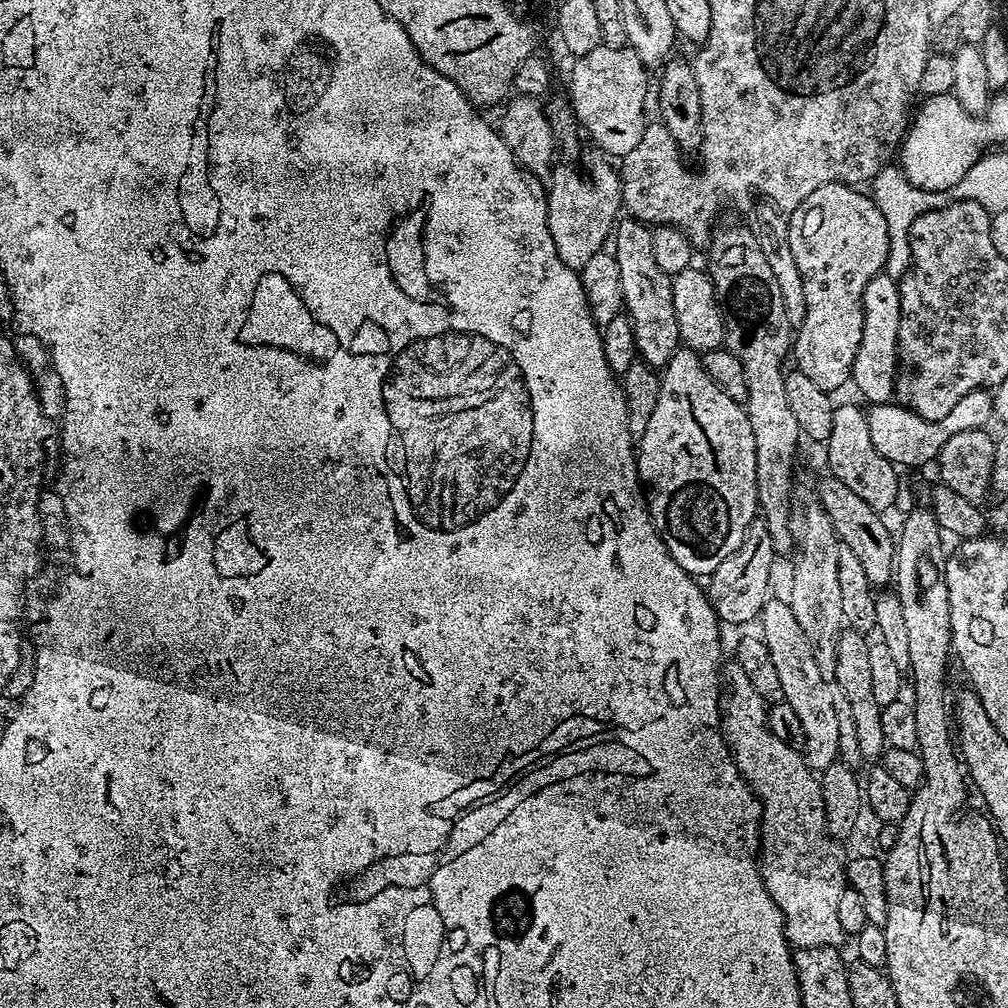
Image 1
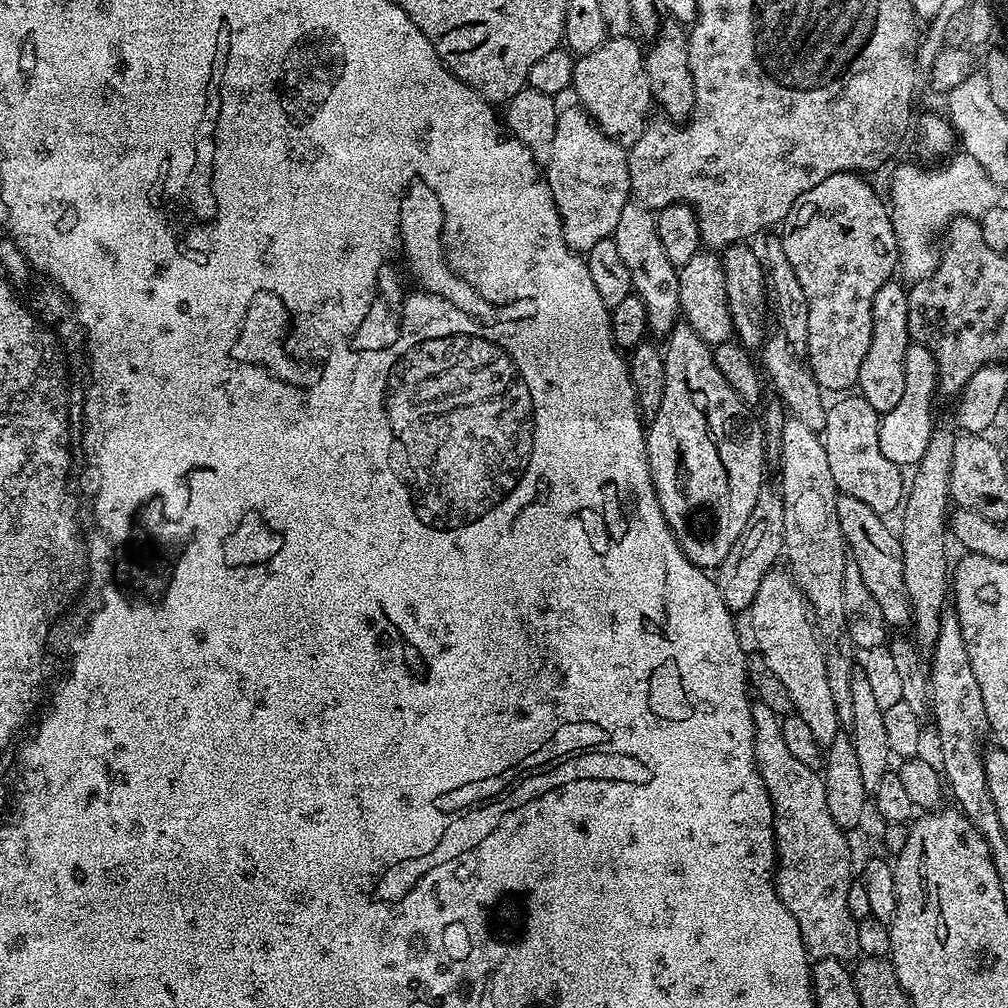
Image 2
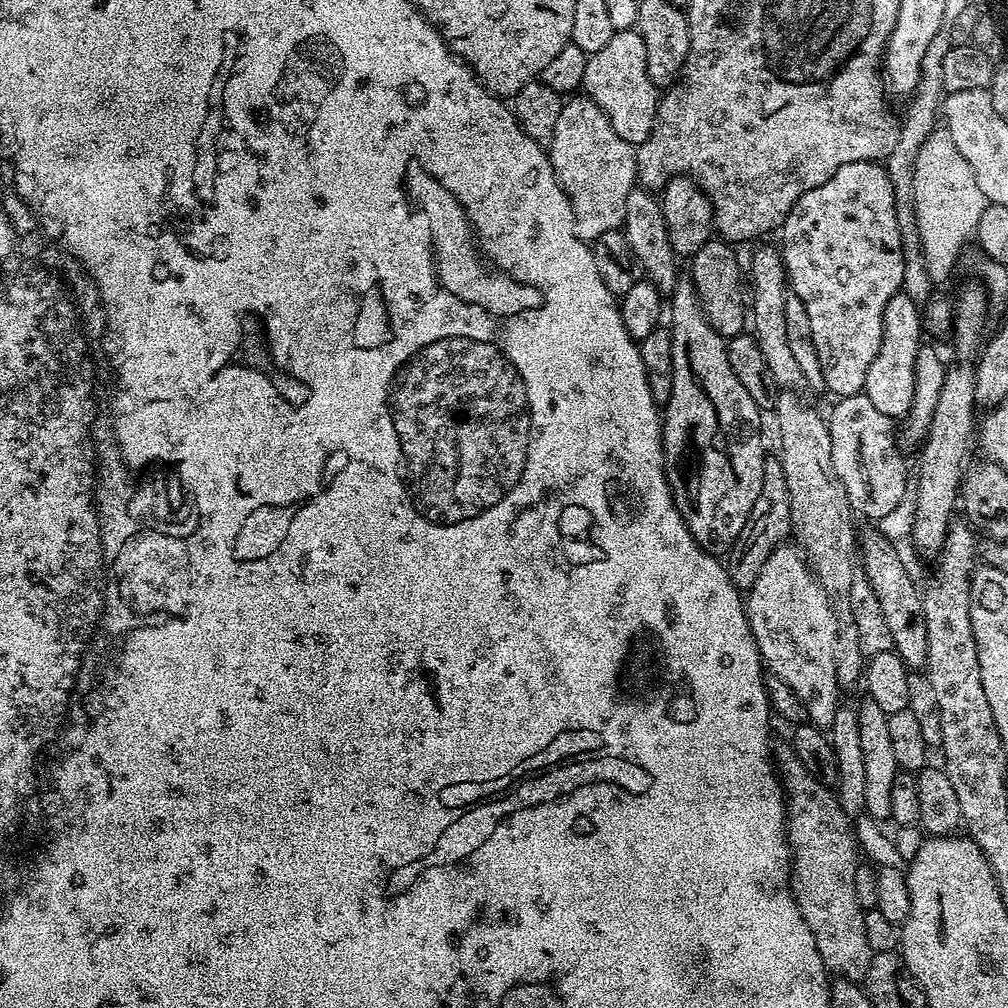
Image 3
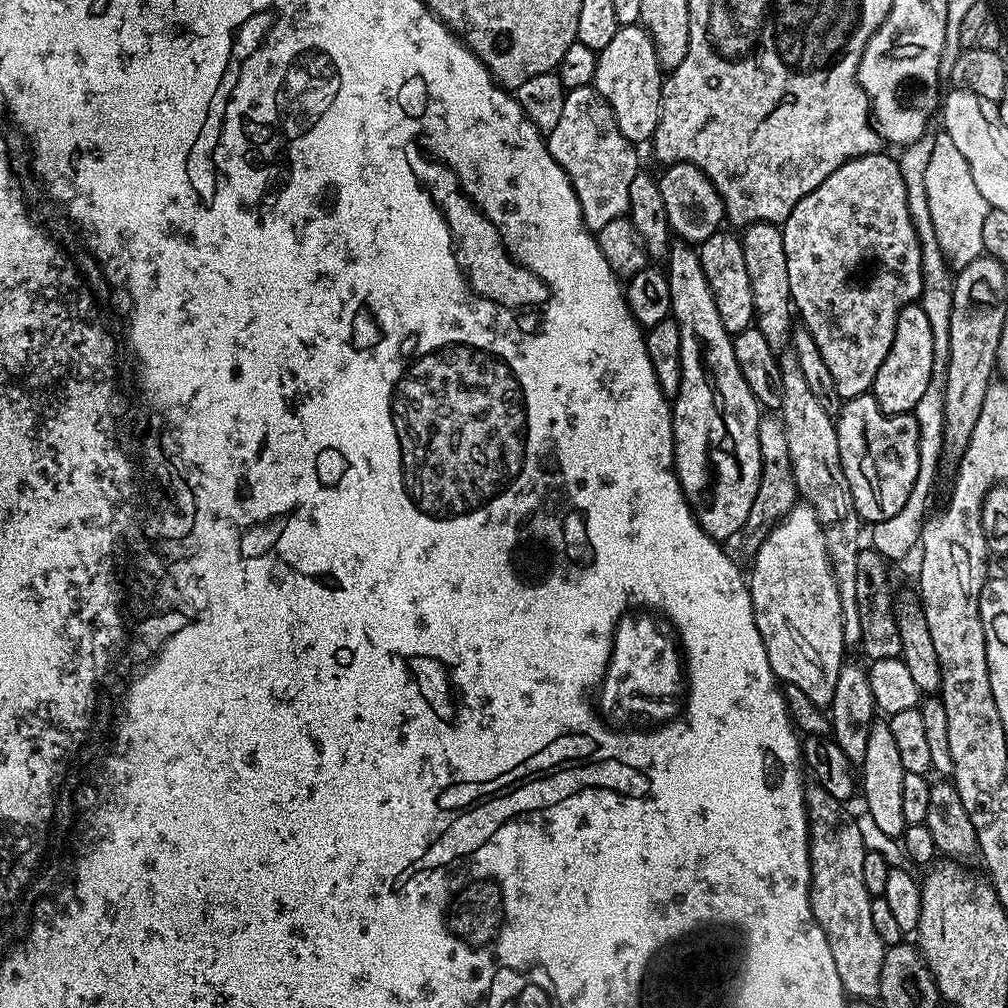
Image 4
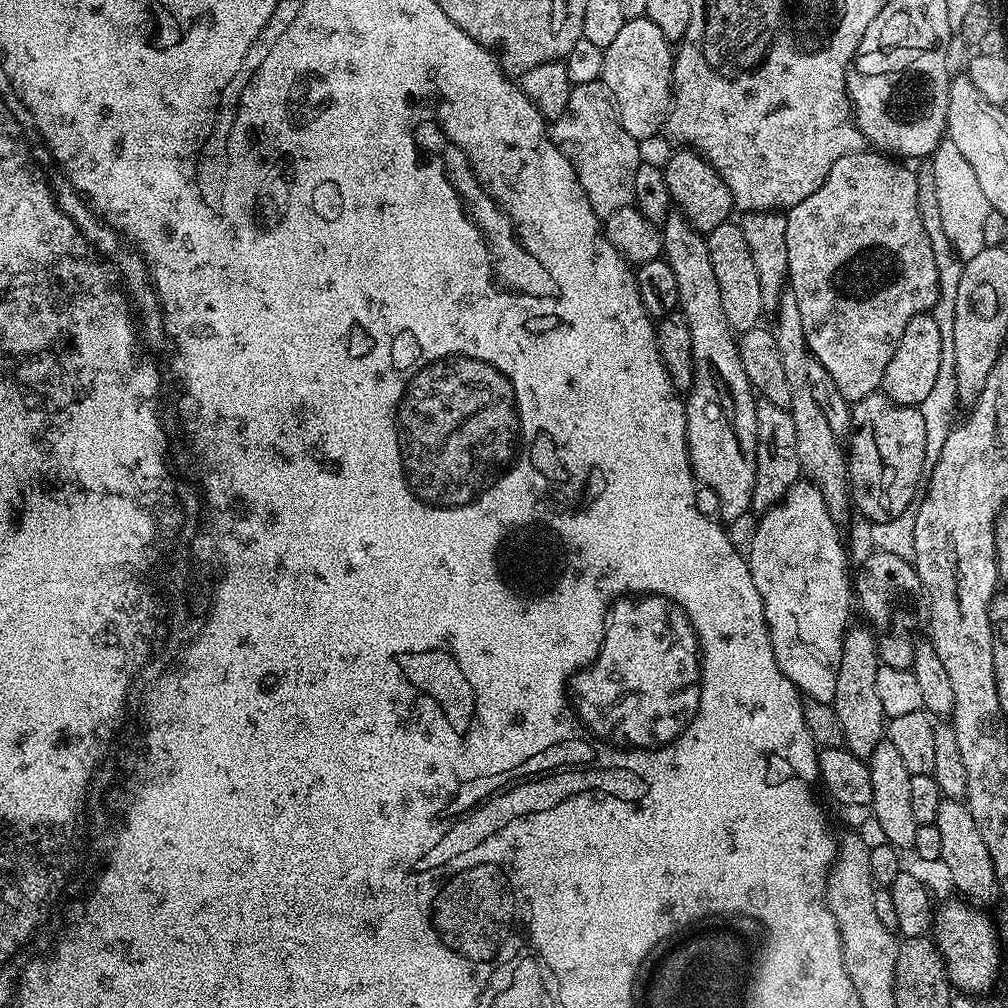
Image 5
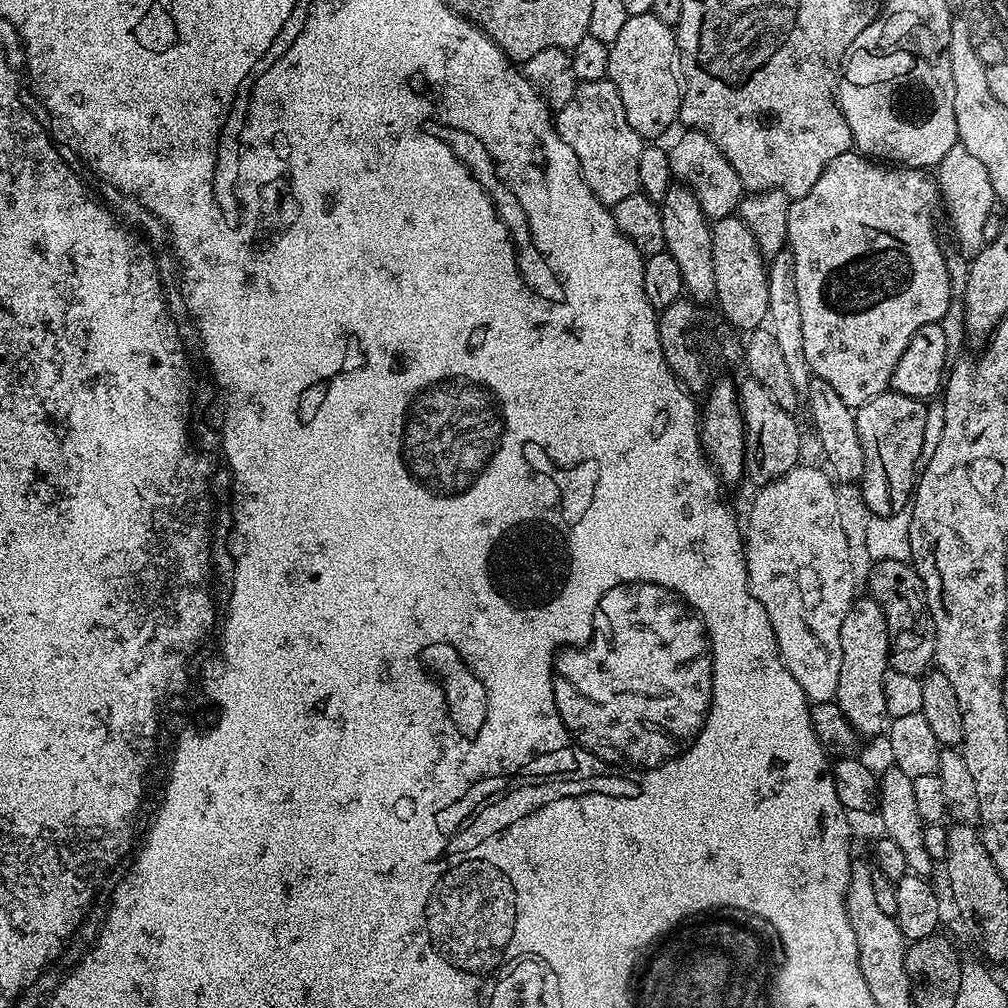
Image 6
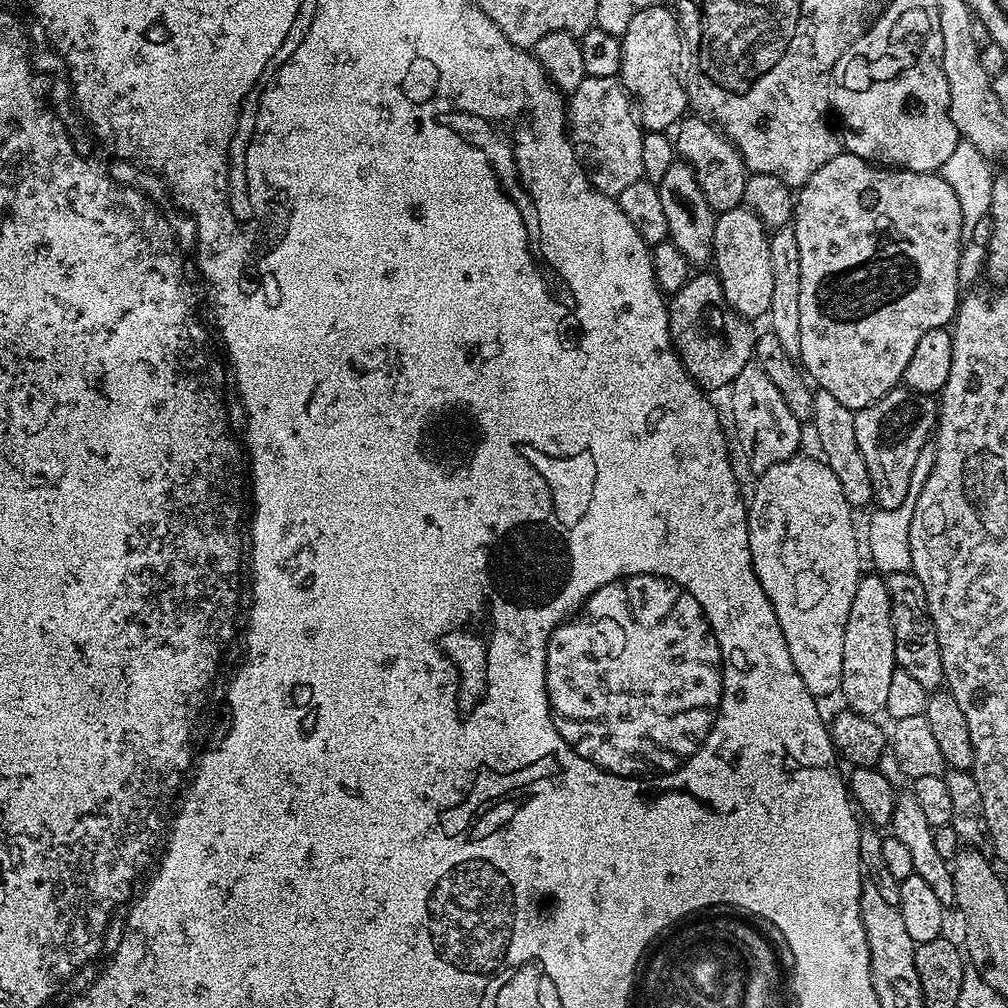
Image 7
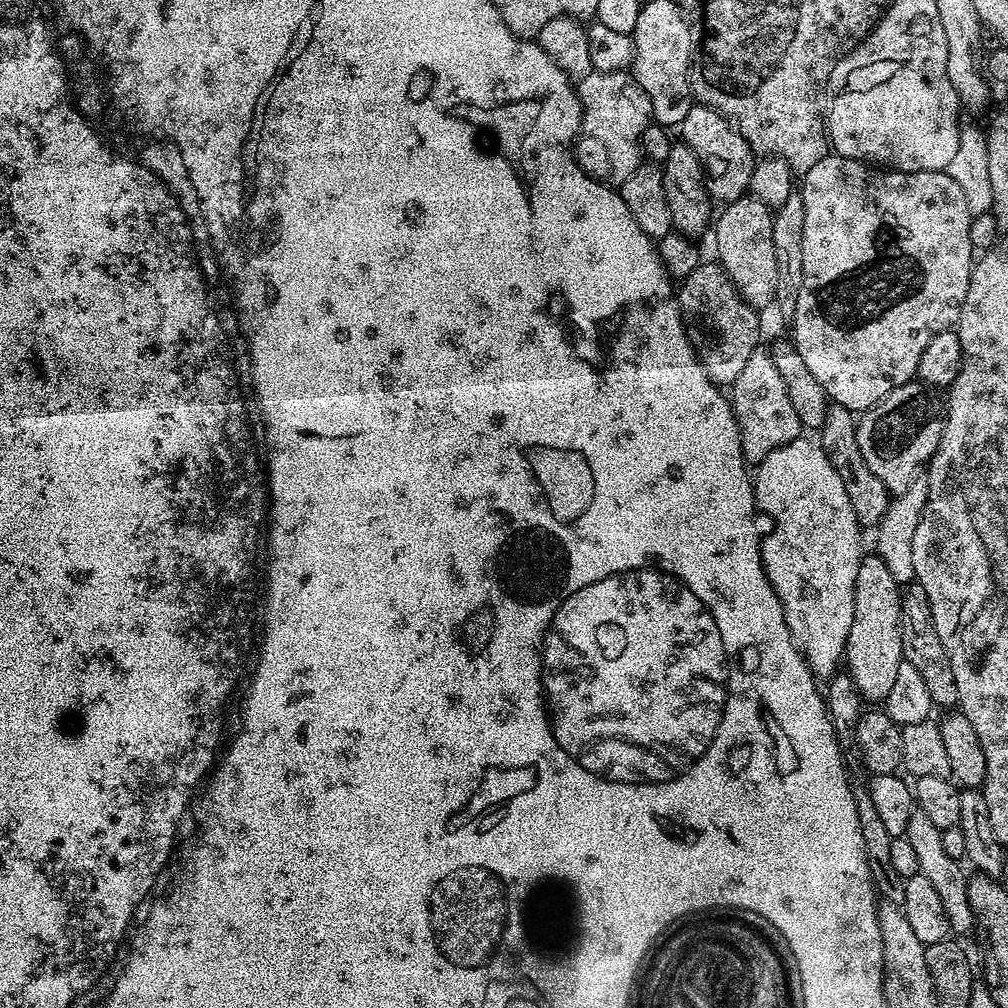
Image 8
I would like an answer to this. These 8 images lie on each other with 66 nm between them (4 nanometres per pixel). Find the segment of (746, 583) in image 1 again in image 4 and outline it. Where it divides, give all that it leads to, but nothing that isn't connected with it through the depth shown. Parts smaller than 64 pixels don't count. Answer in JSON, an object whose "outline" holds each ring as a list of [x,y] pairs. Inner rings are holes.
{"outline":[[[761,415],[758,442],[762,458],[762,474],[758,482],[758,494],[754,498],[754,506],[750,506],[750,515],[746,525],[748,537],[745,538],[744,544],[748,550],[755,550],[764,541],[768,531],[798,502],[794,470],[790,462],[790,446],[786,446],[784,424],[780,421],[779,415]]]}

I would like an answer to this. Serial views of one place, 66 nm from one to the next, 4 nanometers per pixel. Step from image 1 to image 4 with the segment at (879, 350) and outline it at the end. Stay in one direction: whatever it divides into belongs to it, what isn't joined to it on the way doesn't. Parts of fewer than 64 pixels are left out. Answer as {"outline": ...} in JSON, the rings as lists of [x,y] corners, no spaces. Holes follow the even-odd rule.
{"outline":[[[919,302],[901,307],[894,326],[894,342],[878,366],[870,395],[878,402],[884,412],[902,414],[911,413],[918,406],[926,386],[930,386],[932,367],[934,366],[934,337],[931,334],[930,321]]]}

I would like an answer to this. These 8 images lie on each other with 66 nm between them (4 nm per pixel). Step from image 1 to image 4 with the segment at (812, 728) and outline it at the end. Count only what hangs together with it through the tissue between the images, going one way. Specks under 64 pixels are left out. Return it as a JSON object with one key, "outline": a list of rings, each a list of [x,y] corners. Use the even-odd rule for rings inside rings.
{"outline":[[[797,502],[796,505],[768,531],[764,541],[754,550],[753,556],[756,557],[752,560],[752,576],[750,572],[750,575],[747,577],[747,582],[749,590],[752,591],[754,622],[758,626],[758,634],[762,634],[762,642],[766,646],[766,654],[770,658],[772,673],[775,674],[777,681],[798,686],[798,690],[802,690],[802,694],[806,694],[806,698],[810,698],[812,704],[817,706],[831,705],[832,699],[834,698],[834,690],[838,686],[840,667],[846,663],[846,656],[844,656],[846,645],[844,635],[842,634],[842,598],[838,598],[838,584],[834,582],[832,563],[828,557],[826,542],[824,541],[824,531],[818,522],[818,514],[814,514],[814,510],[810,505]]]}

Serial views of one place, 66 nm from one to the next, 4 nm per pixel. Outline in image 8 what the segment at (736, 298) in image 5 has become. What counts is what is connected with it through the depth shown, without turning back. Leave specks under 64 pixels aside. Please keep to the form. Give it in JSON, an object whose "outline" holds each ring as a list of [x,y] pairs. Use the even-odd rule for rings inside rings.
{"outline":[[[751,194],[739,196],[738,199],[725,203],[724,208],[719,209],[714,220],[714,232],[716,228],[716,252],[718,262],[726,270],[726,274],[732,279],[732,285],[740,291],[740,296],[751,308],[764,310],[767,304],[771,305],[776,299],[778,290],[778,265],[774,255],[774,212],[763,200]]]}

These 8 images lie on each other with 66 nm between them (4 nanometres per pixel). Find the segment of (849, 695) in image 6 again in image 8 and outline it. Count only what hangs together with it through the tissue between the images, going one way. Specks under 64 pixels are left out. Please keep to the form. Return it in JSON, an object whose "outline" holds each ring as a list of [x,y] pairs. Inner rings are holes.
{"outline":[[[875,554],[865,555],[858,566],[858,578],[854,582],[854,622],[850,622],[850,634],[844,647],[847,675],[852,677],[854,686],[865,701],[882,702],[894,686],[898,666],[904,663],[902,634],[900,633],[900,589],[894,574],[886,570],[886,562]]]}

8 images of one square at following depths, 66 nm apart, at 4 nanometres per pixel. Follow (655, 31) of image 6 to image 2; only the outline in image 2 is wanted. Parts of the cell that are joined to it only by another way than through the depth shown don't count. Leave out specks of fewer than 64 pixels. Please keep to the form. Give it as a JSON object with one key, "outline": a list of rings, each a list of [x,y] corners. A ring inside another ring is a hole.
{"outline":[[[631,35],[614,36],[604,41],[598,50],[579,57],[573,66],[571,91],[576,91],[579,107],[583,108],[592,121],[625,150],[632,147],[649,119],[648,107],[653,107],[650,82],[644,69],[645,49],[632,41]]]}

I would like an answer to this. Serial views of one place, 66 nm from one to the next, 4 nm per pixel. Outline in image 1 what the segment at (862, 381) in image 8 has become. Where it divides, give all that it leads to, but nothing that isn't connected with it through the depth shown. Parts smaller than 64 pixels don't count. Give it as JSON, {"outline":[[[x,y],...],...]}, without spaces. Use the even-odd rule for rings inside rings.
{"outline":[[[834,183],[818,186],[810,198],[806,198],[788,216],[790,251],[798,262],[798,274],[802,274],[802,290],[806,294],[804,320],[794,332],[791,355],[796,355],[795,371],[806,374],[818,390],[829,394],[849,383],[854,366],[854,354],[862,342],[864,329],[864,291],[875,276],[881,275],[886,262],[886,220],[872,201],[871,195],[860,193],[859,187]]]}

